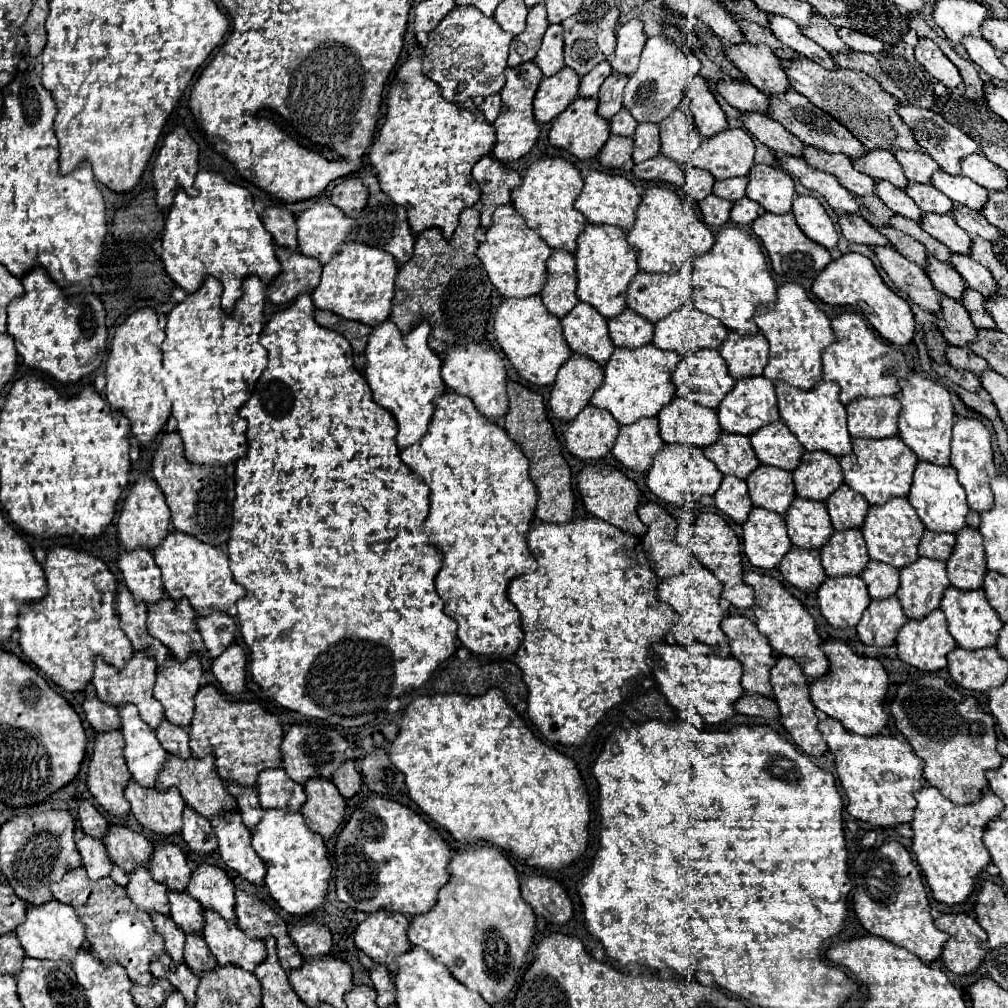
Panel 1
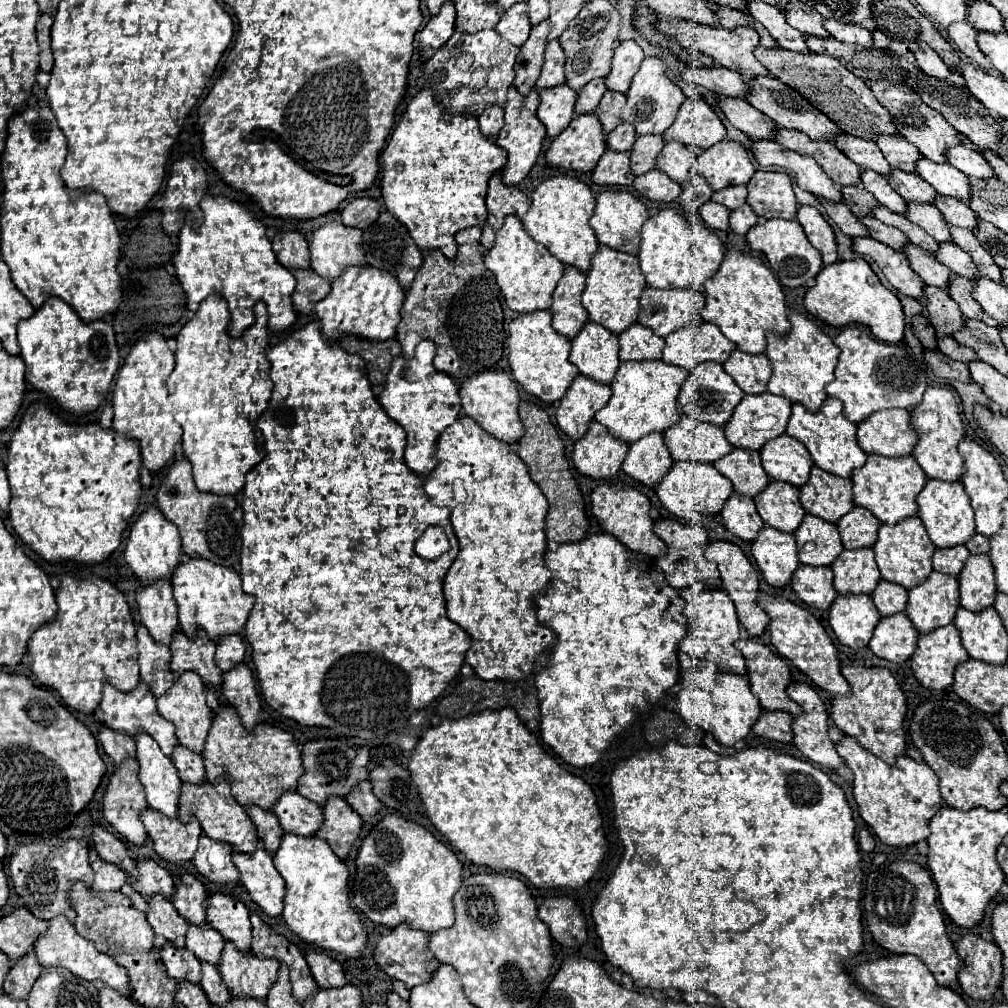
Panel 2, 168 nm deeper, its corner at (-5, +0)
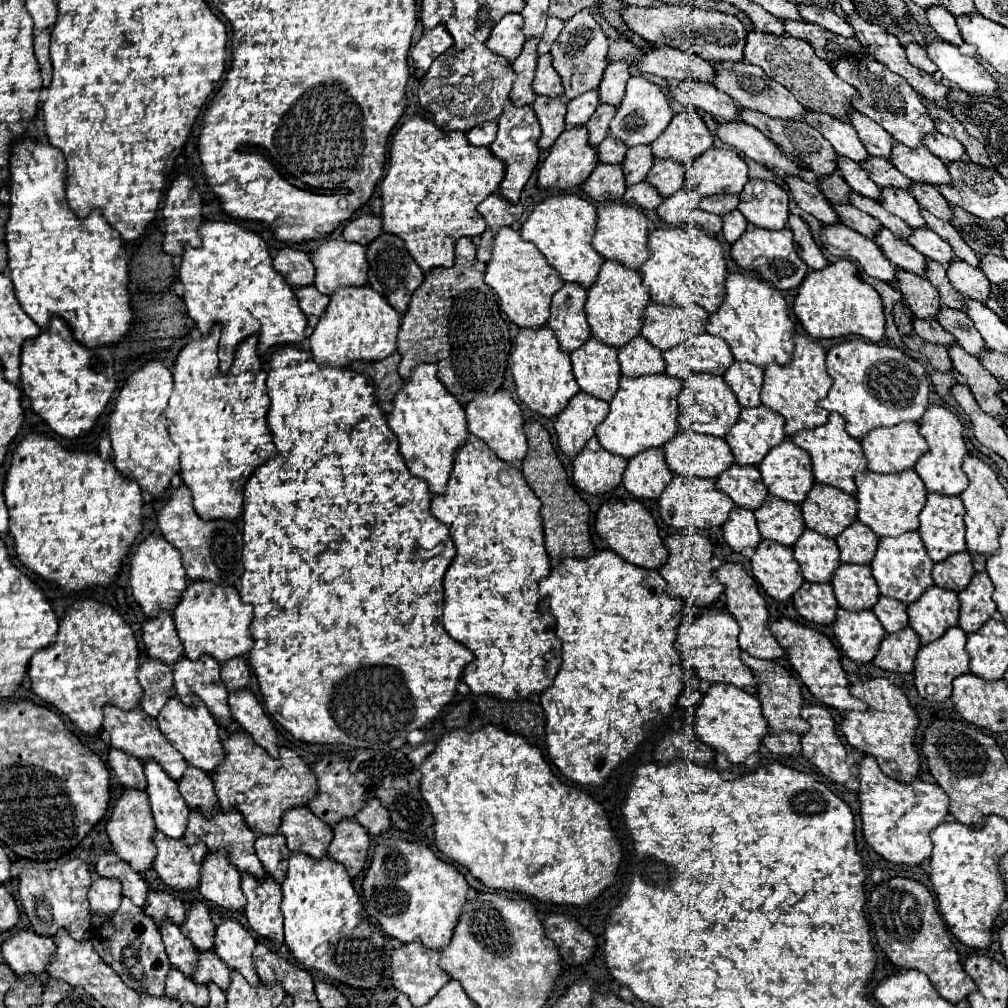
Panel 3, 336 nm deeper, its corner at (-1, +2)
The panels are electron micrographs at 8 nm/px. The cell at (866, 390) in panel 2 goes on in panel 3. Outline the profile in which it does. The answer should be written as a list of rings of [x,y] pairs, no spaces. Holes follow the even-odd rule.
[[[860,338],[836,344],[826,354],[832,388],[820,406],[838,412],[846,420],[846,432],[862,440],[880,426],[896,426],[900,422],[918,422],[928,408],[928,380],[920,362],[892,346],[872,344]]]

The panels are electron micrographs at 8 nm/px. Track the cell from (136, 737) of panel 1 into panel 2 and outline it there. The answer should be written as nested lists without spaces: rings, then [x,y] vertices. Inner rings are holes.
[[[138,732],[136,742],[136,760],[140,764],[138,778],[146,790],[146,800],[150,808],[176,818],[178,796],[180,796],[180,776],[172,760],[158,748],[158,742],[146,734]]]

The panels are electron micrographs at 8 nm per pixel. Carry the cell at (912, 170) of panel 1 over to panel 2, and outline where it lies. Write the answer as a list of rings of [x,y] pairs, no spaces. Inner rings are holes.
[[[902,136],[898,138],[880,138],[876,140],[878,148],[884,152],[884,158],[892,164],[892,168],[898,168],[902,172],[916,172],[916,162],[924,158],[920,150],[904,140]]]

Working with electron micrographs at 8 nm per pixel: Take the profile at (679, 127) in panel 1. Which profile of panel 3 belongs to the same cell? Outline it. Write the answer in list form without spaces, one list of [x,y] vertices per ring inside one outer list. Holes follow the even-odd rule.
[[[654,160],[654,166],[650,168],[646,182],[650,182],[650,186],[654,186],[658,194],[662,194],[662,198],[668,198],[684,186],[684,172],[686,166],[682,166],[680,162]]]

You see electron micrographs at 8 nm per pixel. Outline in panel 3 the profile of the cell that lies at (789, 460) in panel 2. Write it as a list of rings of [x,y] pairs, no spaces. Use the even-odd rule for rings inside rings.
[[[792,440],[770,450],[758,468],[768,492],[792,504],[802,504],[814,486],[810,456]]]

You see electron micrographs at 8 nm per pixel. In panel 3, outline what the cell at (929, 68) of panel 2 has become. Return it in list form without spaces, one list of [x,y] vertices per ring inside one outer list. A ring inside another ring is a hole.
[[[910,42],[910,44],[904,46],[904,50],[906,50],[908,62],[910,62],[912,66],[916,66],[916,68],[928,72],[928,74],[934,74],[934,72],[938,70],[938,68],[934,66],[934,62],[930,62],[930,60],[926,58],[926,48],[924,48],[922,44],[918,44],[918,42]]]

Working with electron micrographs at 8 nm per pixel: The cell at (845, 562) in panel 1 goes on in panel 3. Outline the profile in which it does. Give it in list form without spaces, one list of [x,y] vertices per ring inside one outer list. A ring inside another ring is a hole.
[[[842,564],[832,578],[832,588],[840,608],[852,612],[872,610],[880,596],[870,566]]]

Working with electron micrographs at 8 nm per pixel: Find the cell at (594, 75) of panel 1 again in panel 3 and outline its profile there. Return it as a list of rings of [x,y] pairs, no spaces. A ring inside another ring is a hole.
[[[596,90],[594,92],[586,92],[586,94],[570,100],[568,102],[568,112],[566,112],[566,118],[564,118],[566,124],[570,128],[584,126],[590,120],[590,116],[594,114],[594,110],[598,108],[598,104],[600,104],[600,100],[598,100],[598,92]]]

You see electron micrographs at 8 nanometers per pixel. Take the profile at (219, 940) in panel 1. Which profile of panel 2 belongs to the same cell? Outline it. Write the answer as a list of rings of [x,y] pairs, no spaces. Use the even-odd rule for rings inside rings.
[[[226,940],[220,954],[218,970],[232,994],[266,998],[270,984],[276,980],[280,962],[276,958],[258,958],[252,952],[240,952],[234,942]]]

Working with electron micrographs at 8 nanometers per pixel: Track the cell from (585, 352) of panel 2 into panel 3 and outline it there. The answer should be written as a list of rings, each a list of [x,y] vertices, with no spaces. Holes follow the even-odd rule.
[[[590,338],[580,350],[574,350],[570,358],[580,390],[610,402],[618,390],[618,382],[622,376],[618,350]]]

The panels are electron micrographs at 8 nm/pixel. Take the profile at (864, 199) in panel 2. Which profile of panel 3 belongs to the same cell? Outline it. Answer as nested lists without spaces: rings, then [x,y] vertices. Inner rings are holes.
[[[832,172],[828,176],[820,176],[820,192],[828,198],[830,204],[848,204],[848,196],[850,196],[850,186],[846,186],[846,180]]]

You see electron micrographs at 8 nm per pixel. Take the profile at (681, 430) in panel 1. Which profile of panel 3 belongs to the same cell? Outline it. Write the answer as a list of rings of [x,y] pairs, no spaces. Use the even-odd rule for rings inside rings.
[[[680,430],[674,440],[664,446],[666,464],[674,474],[690,478],[716,480],[734,464],[730,446],[724,438],[710,438],[706,434],[686,434]]]

